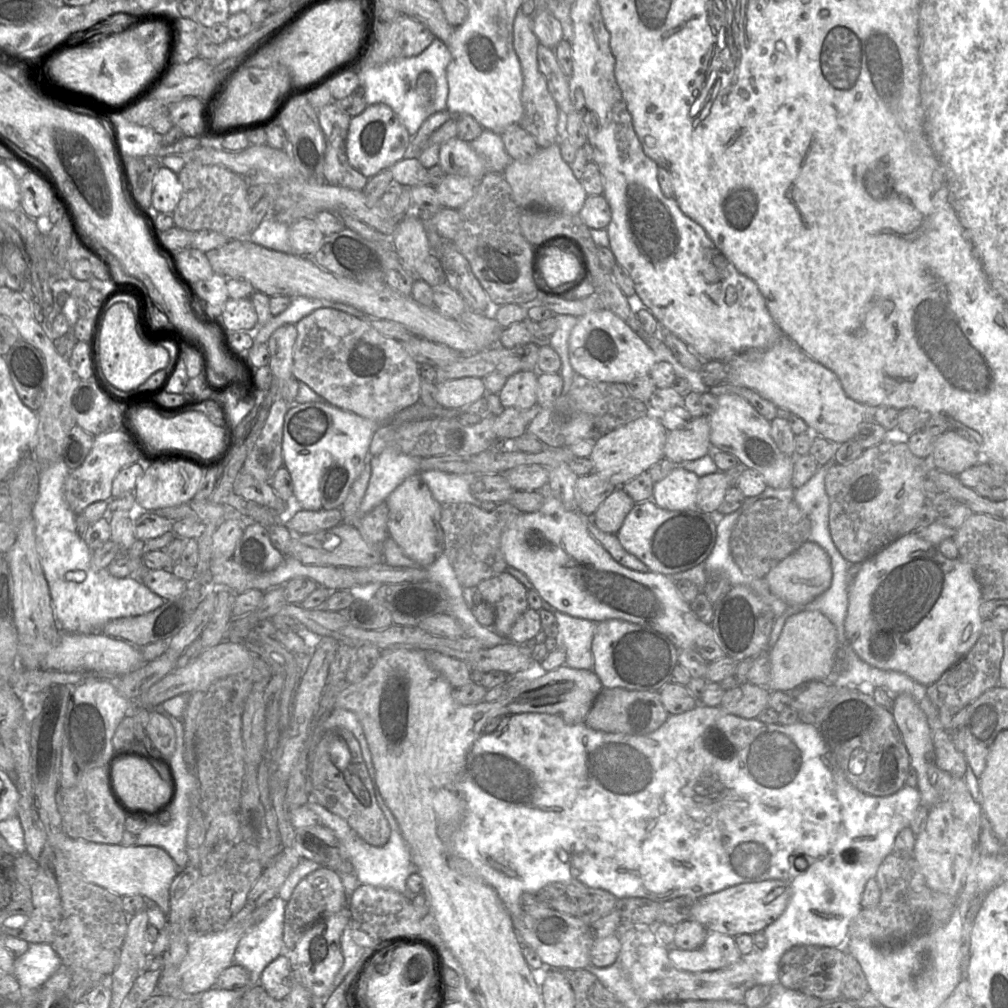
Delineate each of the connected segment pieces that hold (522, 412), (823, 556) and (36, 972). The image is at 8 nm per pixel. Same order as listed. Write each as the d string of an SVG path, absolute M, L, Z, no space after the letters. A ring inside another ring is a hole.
M538 405L530 409L505 408L496 416L494 433L499 438L514 440L527 431L528 425L539 411Z
M807 541L772 568L765 579L771 593L788 606L807 604L830 587L832 582L831 560L820 545Z
M29 944L28 950L14 959L13 976L23 990L39 989L62 965L50 944Z

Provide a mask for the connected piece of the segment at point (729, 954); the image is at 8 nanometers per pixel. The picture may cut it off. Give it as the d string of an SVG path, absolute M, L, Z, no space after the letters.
M716 931L709 932L697 949L669 947L668 956L676 968L688 972L718 970L742 958L734 937Z

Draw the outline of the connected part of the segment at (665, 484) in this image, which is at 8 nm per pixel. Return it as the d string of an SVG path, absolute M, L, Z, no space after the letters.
M675 467L664 479L654 484L652 500L670 511L696 510L699 476Z

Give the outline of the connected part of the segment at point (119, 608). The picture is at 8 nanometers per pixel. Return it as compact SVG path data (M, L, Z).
M62 456L48 466L41 467L38 497L32 511L36 550L61 632L101 633L97 631L106 622L147 614L163 605L165 600L152 592L139 578L117 578L107 569L92 568L92 550L78 534L77 515L69 508L63 494L63 486L69 472Z

